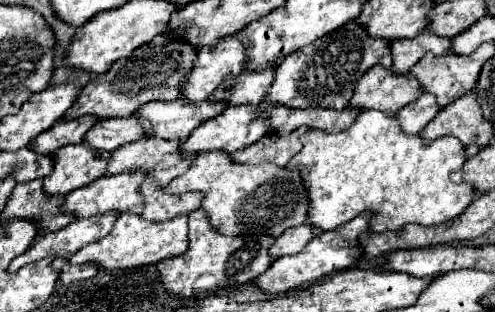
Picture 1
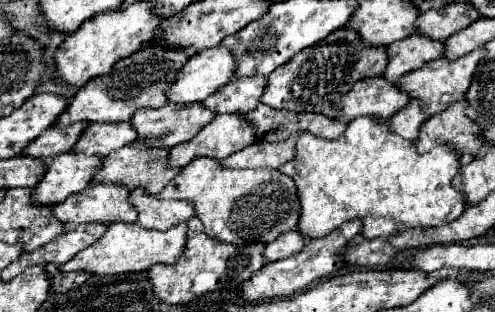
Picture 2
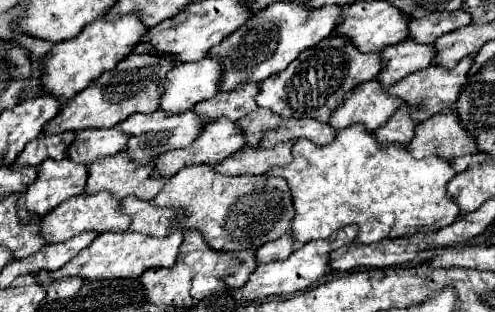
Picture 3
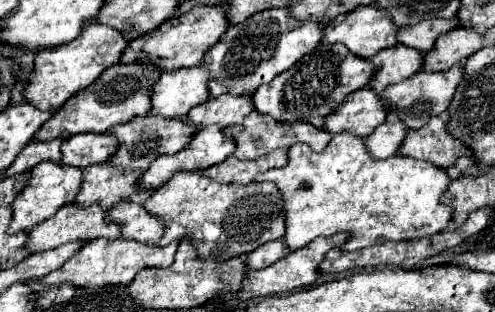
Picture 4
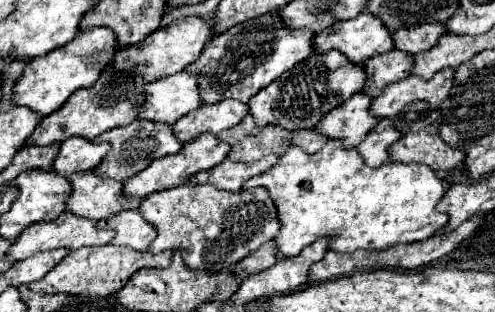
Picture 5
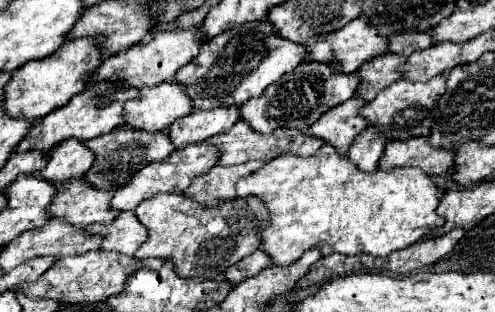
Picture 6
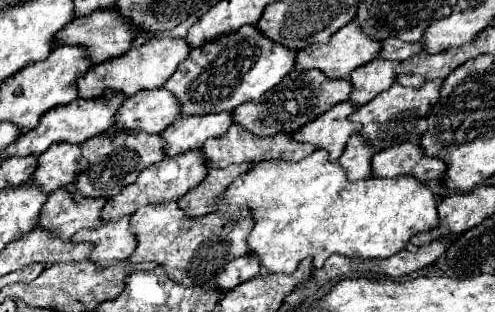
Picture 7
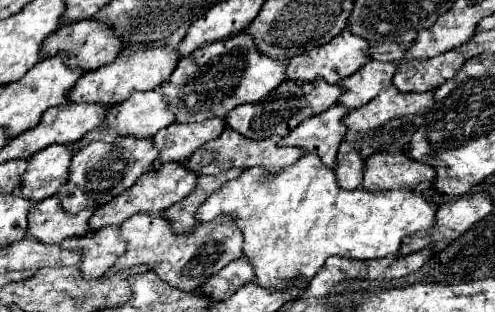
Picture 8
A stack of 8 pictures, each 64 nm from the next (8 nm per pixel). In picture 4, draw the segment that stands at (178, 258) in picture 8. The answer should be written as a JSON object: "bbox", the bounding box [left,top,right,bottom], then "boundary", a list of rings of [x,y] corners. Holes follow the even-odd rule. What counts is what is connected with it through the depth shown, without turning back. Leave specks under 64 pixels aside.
{"bbox":[144,170,286,260],"boundary":[[[202,170],[180,172],[160,186],[144,204],[154,216],[164,218],[164,236],[158,246],[172,240],[190,238],[198,246],[198,254],[206,260],[224,260],[250,254],[258,246],[278,240],[286,234],[286,210],[280,190],[272,182],[222,184],[204,176]]]}

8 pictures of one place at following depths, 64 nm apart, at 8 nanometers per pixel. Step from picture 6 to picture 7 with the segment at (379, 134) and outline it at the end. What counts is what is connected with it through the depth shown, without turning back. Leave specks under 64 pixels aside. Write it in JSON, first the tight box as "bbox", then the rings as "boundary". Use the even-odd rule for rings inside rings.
{"bbox":[340,134,378,180],"boundary":[[[354,134],[348,144],[344,154],[340,156],[340,164],[348,170],[348,180],[360,180],[368,178],[372,174],[372,158],[378,150],[372,148],[370,142],[366,142],[364,136]]]}

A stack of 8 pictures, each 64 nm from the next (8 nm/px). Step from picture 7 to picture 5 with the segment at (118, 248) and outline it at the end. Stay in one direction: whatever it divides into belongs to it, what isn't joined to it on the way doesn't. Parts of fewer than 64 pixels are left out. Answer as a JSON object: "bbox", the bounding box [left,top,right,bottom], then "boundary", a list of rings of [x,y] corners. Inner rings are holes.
{"bbox":[98,210,156,250],"boundary":[[[122,210],[106,220],[98,220],[100,228],[116,230],[116,238],[112,244],[130,246],[136,250],[144,250],[156,238],[156,226],[148,224],[140,210]]]}

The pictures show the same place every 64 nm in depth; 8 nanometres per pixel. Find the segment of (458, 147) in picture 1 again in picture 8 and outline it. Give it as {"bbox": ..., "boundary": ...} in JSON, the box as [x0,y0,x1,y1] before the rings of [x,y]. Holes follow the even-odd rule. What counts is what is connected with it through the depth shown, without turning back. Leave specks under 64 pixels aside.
{"bbox":[198,154,436,288],"boundary":[[[304,154],[296,164],[282,168],[274,176],[264,176],[264,170],[258,166],[244,170],[236,180],[224,184],[200,206],[198,222],[208,222],[220,214],[230,214],[236,218],[236,224],[240,224],[240,230],[244,232],[244,256],[256,270],[256,282],[268,288],[292,286],[286,280],[294,280],[298,274],[310,280],[328,256],[372,260],[398,254],[404,236],[418,230],[430,230],[436,224],[436,208],[430,206],[422,194],[408,188],[370,192],[358,186],[354,190],[344,190],[338,184],[336,170],[324,166],[318,154]]]}

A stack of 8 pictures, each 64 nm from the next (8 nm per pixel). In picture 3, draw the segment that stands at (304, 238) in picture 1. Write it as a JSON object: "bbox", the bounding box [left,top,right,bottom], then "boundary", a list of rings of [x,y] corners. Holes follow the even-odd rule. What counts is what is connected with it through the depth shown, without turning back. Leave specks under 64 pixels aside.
{"bbox":[256,234,296,264],"boundary":[[[284,234],[278,240],[268,242],[262,248],[258,248],[256,254],[258,254],[258,262],[264,264],[264,262],[274,262],[274,260],[286,260],[294,250],[296,246],[294,246],[292,234]]]}

